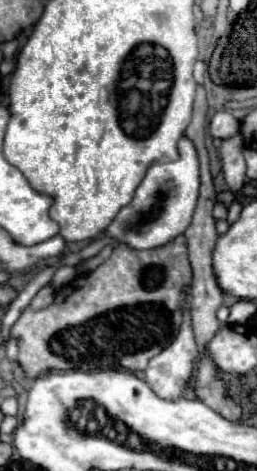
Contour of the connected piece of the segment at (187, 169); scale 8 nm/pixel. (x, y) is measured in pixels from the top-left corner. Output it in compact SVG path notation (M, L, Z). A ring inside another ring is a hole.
M186 136L178 142L178 150L180 158L176 162L158 162L146 172L142 184L136 188L132 202L124 206L106 228L108 238L116 238L118 242L134 250L148 250L164 246L166 242L184 234L184 230L192 222L192 214L198 200L200 164L196 148Z

